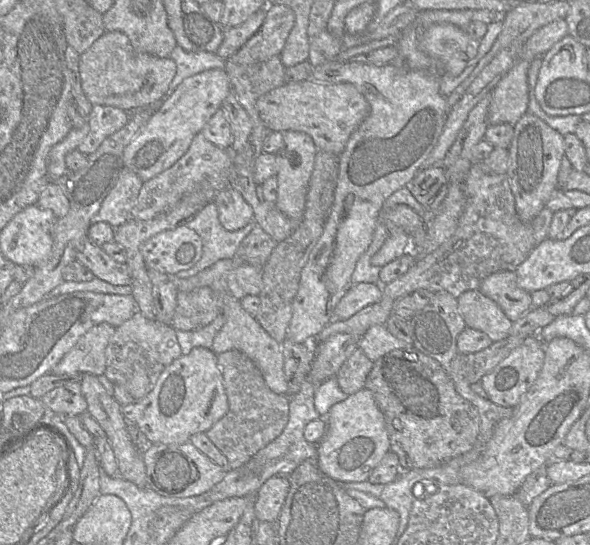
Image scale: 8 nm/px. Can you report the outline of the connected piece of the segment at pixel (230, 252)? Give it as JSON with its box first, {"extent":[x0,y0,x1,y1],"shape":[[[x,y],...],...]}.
{"extent":[171,202,257,279],"shape":[[[211,202],[190,218],[185,226],[202,239],[202,257],[190,269],[171,276],[178,279],[193,277],[219,260],[234,258],[242,241],[257,225],[252,221],[237,231],[229,232],[221,225],[217,206]]]}

